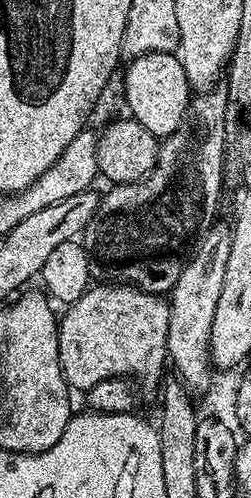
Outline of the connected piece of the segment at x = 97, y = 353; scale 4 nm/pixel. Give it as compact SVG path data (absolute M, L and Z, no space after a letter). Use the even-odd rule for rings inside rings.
M91 285L78 300L69 304L65 311L66 316L63 314L58 324L60 365L66 382L75 392L85 393L100 381L123 377L133 377L140 387L142 382L143 392L159 390L163 382L162 370L168 367L166 342L170 304L163 296L149 295L147 291L138 291L125 285Z

